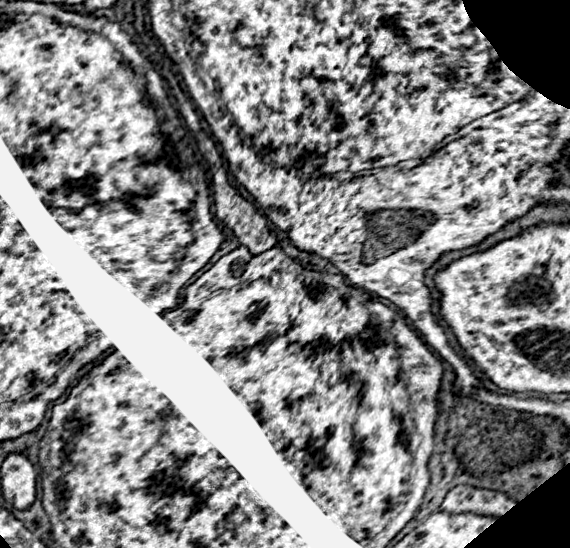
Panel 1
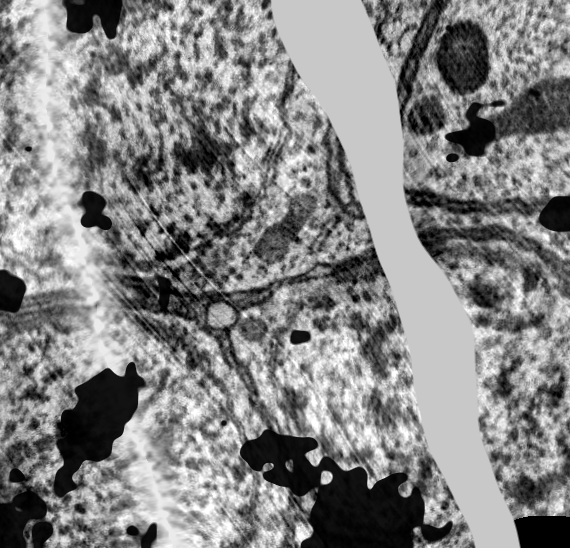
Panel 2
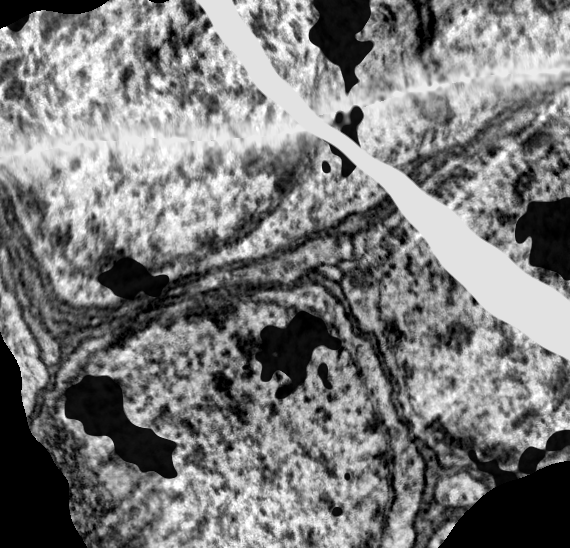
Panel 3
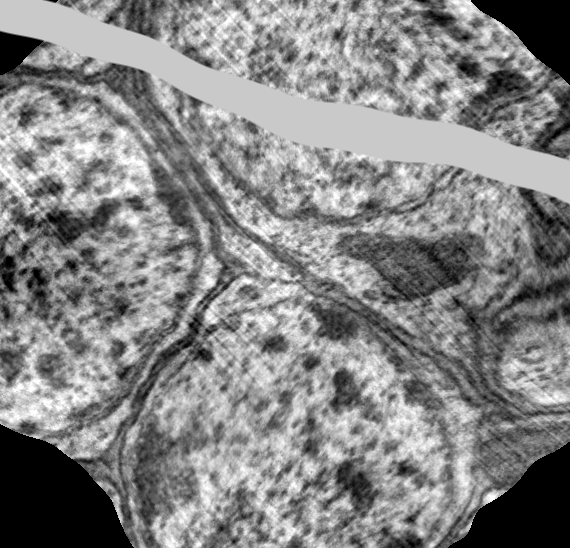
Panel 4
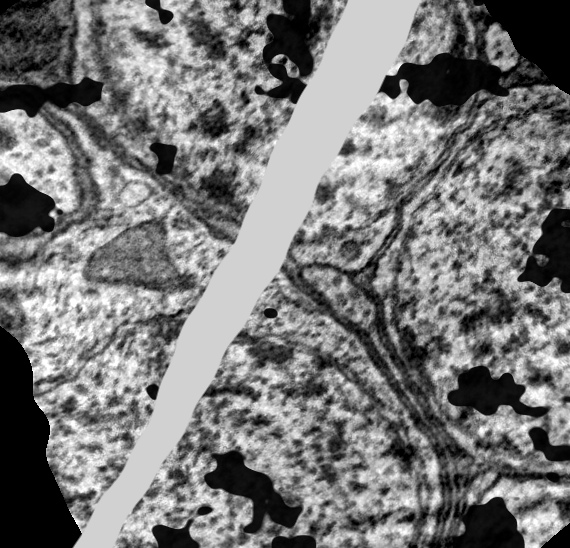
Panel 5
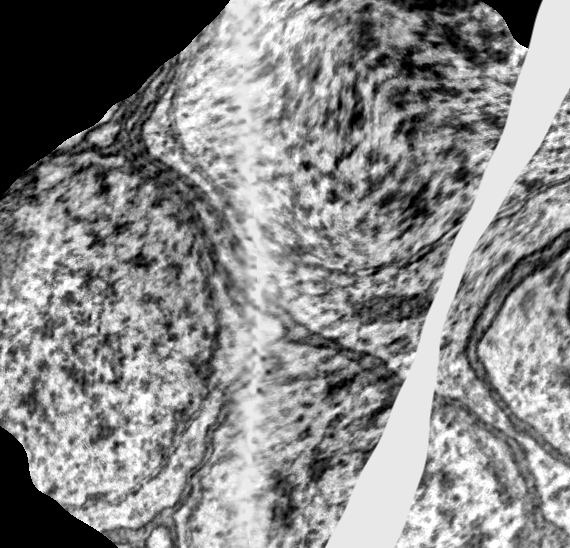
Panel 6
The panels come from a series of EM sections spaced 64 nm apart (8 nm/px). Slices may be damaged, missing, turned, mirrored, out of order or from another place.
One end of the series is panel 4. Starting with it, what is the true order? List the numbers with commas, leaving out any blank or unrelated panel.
4, 5, 1, 3, 6, 2

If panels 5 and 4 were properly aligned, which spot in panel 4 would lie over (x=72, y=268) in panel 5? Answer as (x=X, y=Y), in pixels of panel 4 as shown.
(x=480, y=257)

